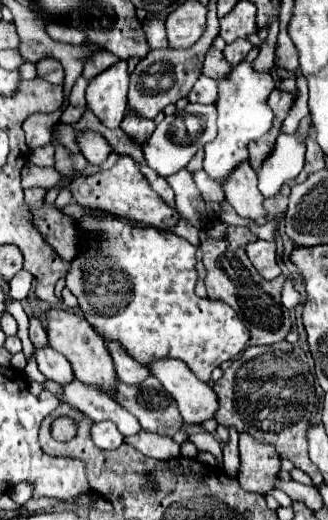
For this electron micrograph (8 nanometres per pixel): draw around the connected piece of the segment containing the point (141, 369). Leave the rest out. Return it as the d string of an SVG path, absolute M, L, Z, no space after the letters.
M105 342L105 344L111 350L111 356L113 356L113 362L115 362L115 370L117 370L117 376L119 376L121 382L135 386L135 384L141 384L149 376L145 366L137 364L119 344L115 344L115 342Z

